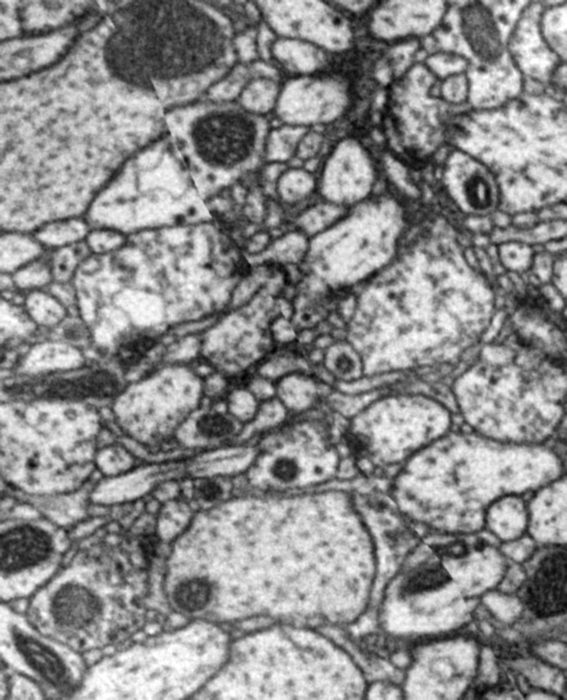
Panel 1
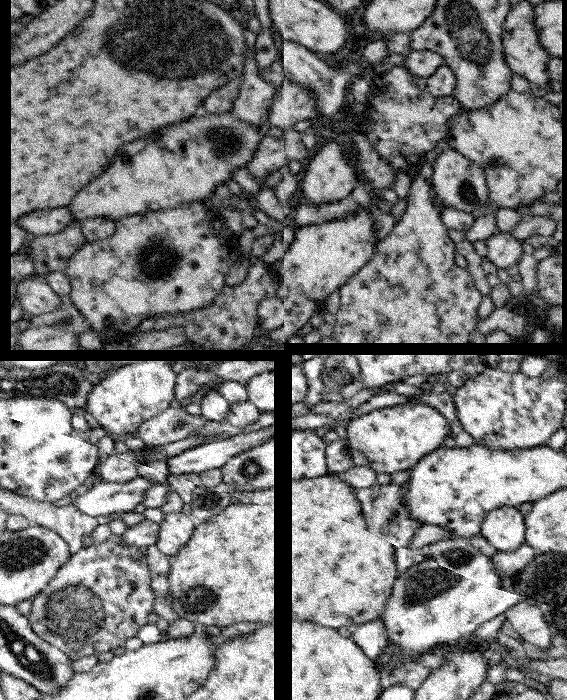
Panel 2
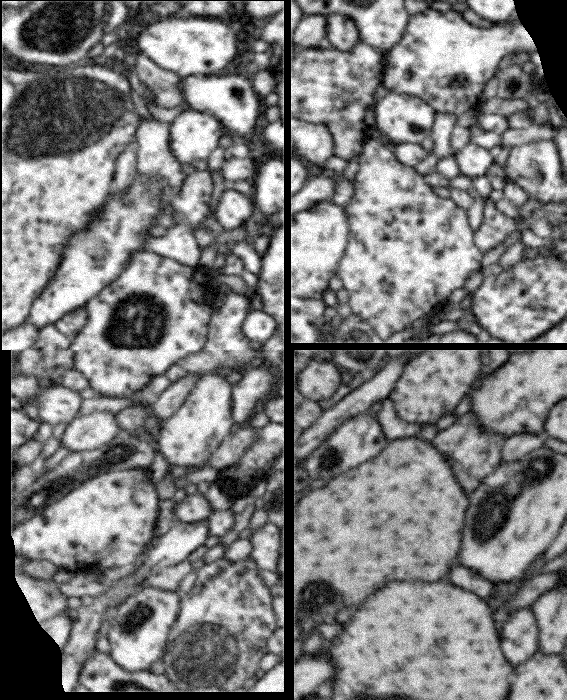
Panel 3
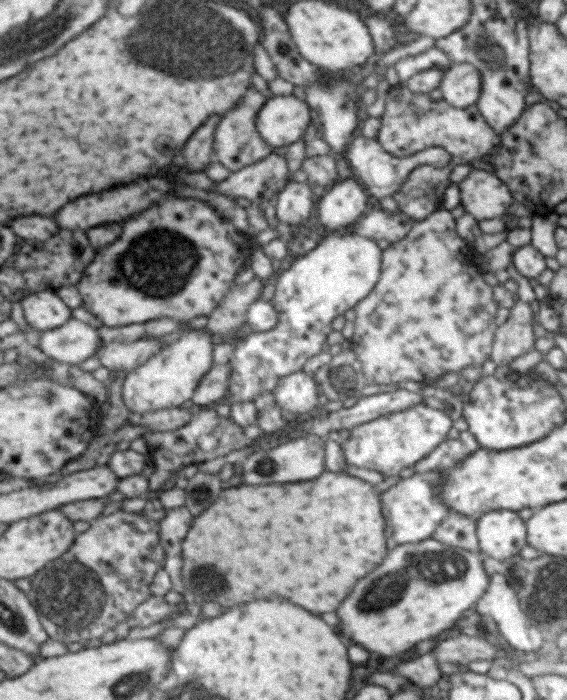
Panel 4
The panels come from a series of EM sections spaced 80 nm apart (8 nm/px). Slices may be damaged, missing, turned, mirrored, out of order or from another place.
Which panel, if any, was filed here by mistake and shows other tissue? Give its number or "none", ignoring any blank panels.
none

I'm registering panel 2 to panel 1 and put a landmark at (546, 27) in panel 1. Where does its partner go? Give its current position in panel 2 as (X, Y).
(533, 23)

